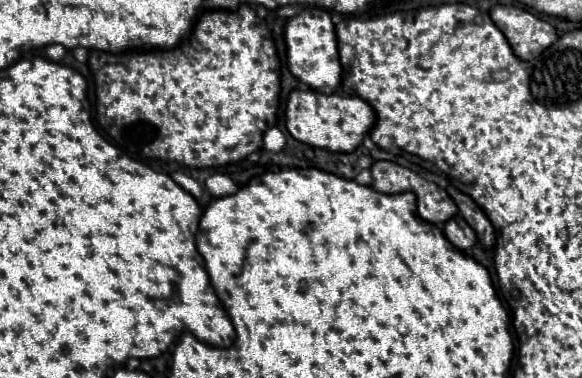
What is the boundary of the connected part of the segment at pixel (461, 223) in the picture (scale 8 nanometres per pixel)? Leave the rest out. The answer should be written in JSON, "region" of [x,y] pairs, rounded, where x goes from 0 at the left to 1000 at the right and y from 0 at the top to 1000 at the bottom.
{"region":[[[792,566],[778,571],[775,582],[768,582],[768,593],[761,598],[761,614],[771,630],[771,640],[789,661],[802,661],[820,640],[816,608],[796,582]]]}

